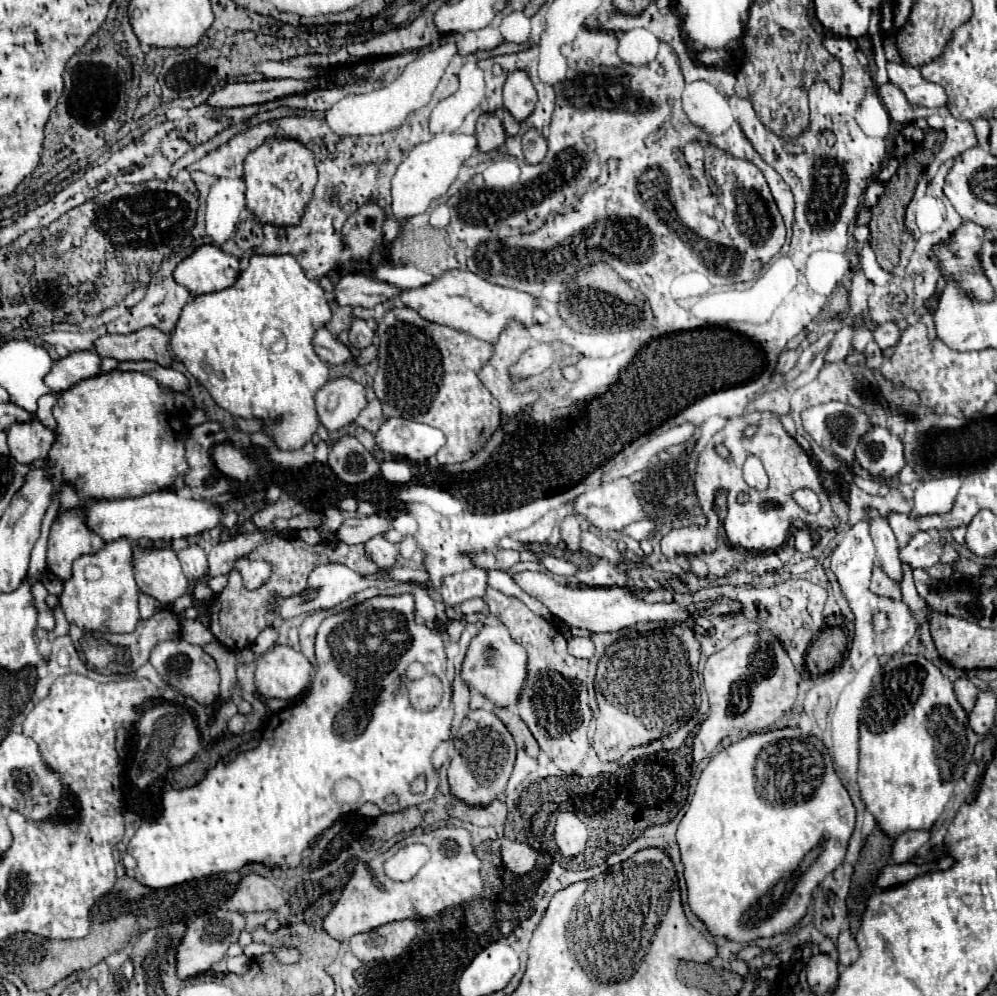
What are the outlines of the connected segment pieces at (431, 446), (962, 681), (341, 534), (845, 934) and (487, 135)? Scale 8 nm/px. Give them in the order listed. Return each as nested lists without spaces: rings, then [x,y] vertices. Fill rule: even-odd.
[[[389,418],[375,434],[375,442],[383,452],[405,456],[409,460],[427,460],[445,444],[441,430],[405,418]]]
[[[957,678],[957,680],[955,680],[955,684],[953,684],[953,690],[955,690],[957,700],[961,702],[963,710],[965,710],[965,712],[973,710],[975,700],[977,700],[977,694],[979,694],[977,686],[975,686],[975,684],[971,684],[971,682],[969,682],[969,678]]]
[[[365,516],[347,518],[337,530],[337,538],[345,544],[365,544],[369,538],[385,534],[391,528],[391,518],[387,516]]]
[[[849,928],[841,930],[841,934],[839,934],[839,950],[837,952],[839,952],[839,958],[841,958],[841,962],[845,966],[849,966],[851,962],[857,960],[859,946],[857,946],[857,940],[851,936],[851,930]]]
[[[483,114],[477,120],[477,142],[481,152],[491,152],[497,150],[499,146],[505,144],[507,134],[503,130],[503,124],[497,120],[495,114]]]

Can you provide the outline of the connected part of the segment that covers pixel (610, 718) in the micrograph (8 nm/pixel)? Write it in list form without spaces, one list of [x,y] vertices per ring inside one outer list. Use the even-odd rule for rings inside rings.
[[[685,624],[667,630],[653,630],[645,634],[625,636],[605,650],[603,658],[599,660],[595,678],[599,716],[595,720],[597,728],[593,738],[593,748],[603,762],[615,762],[627,750],[661,740],[691,720],[691,716],[701,704],[699,678],[697,678],[699,658],[701,658],[699,642],[695,640],[693,630],[687,628]]]

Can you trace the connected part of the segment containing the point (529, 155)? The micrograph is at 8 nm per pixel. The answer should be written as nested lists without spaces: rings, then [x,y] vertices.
[[[531,128],[523,136],[523,154],[525,154],[525,160],[529,164],[541,162],[545,158],[545,154],[547,154],[547,142],[535,128]]]

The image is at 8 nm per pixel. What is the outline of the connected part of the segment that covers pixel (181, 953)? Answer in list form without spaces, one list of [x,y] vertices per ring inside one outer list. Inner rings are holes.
[[[215,910],[211,914],[203,914],[195,918],[193,922],[187,922],[187,930],[177,946],[177,976],[185,980],[207,972],[213,964],[225,958],[229,944],[237,942],[243,928],[245,928],[245,916],[229,910]]]

